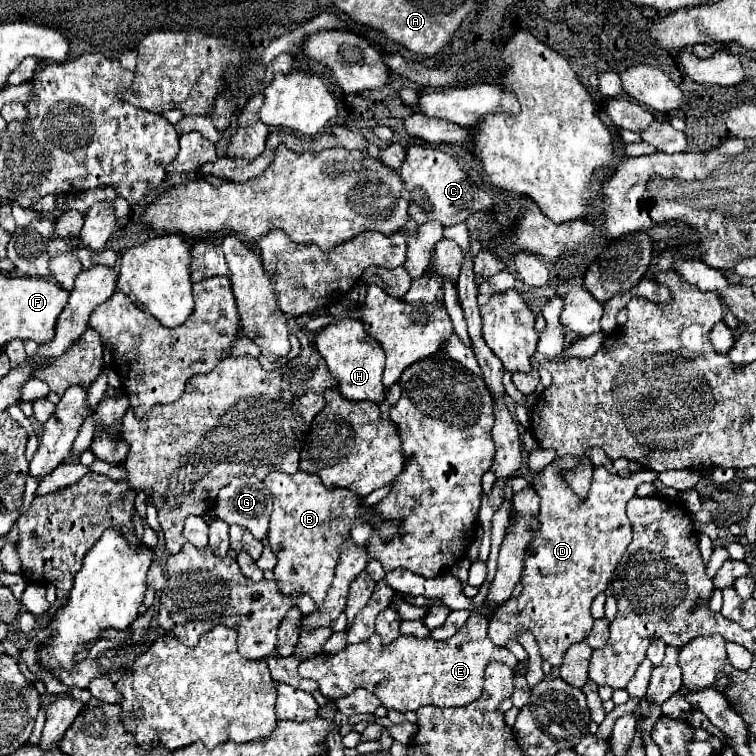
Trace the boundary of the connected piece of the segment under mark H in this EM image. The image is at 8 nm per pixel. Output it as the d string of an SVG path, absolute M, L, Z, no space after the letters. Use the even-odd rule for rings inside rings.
M353 317L335 319L331 325L323 327L315 337L315 347L321 357L327 361L331 375L339 381L339 393L345 393L351 401L385 401L385 387L381 383L383 367L385 367L385 353L369 333L365 333L363 321Z

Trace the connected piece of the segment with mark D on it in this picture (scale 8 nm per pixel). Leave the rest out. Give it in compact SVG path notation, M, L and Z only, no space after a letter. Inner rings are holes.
M573 457L555 459L533 479L541 497L541 527L525 553L525 569L521 575L523 591L517 599L521 609L515 609L515 599L509 599L489 621L489 637L499 647L509 639L515 639L519 629L531 629L541 657L553 667L561 665L569 645L585 641L589 629L593 629L595 619L589 611L591 601L595 595L605 591L607 583L611 583L613 569L631 543L631 525L625 515L625 505L635 495L637 485L655 481L657 477L657 473L643 469L633 473L629 479L623 479L603 467L595 467L589 495L579 499L559 475L559 471L575 465L577 461Z

